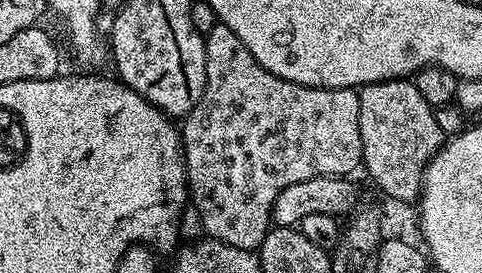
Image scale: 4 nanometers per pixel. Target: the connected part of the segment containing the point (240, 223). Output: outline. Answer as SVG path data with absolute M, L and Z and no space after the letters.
M221 24L214 26L212 32L208 32L204 37L206 40L206 83L204 84L204 92L202 93L202 99L196 104L196 108L192 108L192 112L186 115L180 126L182 155L186 161L188 194L192 199L192 206L198 211L203 231L213 241L223 242L232 248L257 251L258 246L264 240L264 236L272 228L271 214L280 190L288 188L290 184L310 180L312 177L350 176L353 175L354 169L359 169L362 166L358 90L354 88L329 90L323 86L305 86L304 84L296 84L292 80L284 80L280 76L272 76L272 72L268 72L268 68L261 66L256 60L256 56L252 56L252 52L248 52L248 48L244 48L244 44L240 44L240 36L236 36L236 32L232 32L232 28L227 26Z

